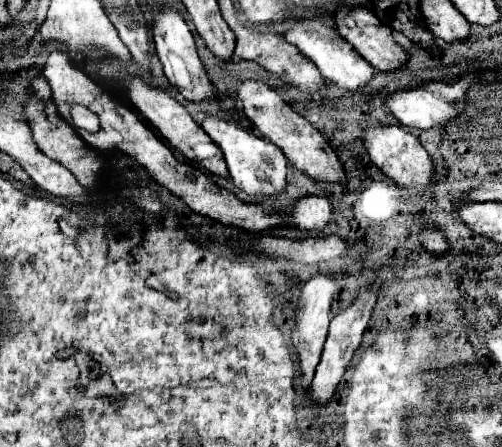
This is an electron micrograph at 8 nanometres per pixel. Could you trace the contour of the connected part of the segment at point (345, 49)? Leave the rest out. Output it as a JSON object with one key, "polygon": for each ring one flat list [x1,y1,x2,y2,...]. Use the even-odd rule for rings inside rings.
{"polygon":[[332,19,296,21,294,25,290,25,290,31,286,33,286,41,296,45,306,57,310,57,318,65,318,69,326,81,330,81,342,89,348,89,352,93,358,93,360,89,364,89,368,85,368,81,376,75,376,69,370,63,366,63,366,59,362,55,358,55,358,51,346,39,342,39,338,29,334,29]]}

